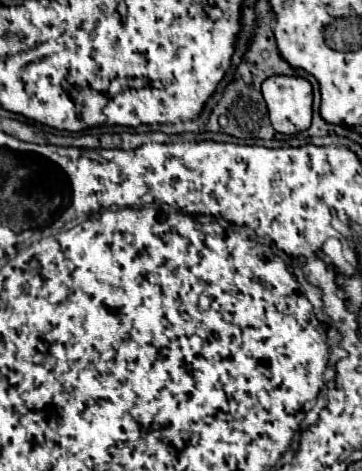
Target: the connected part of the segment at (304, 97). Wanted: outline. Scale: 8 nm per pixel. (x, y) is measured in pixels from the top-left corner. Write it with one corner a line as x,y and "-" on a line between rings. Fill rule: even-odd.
274,75
262,83
272,127
292,135
306,131
312,123
312,85
302,77

